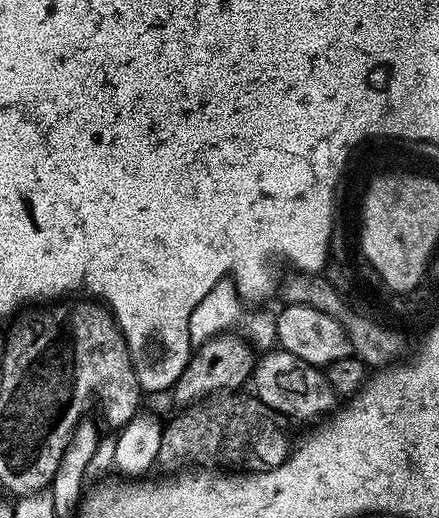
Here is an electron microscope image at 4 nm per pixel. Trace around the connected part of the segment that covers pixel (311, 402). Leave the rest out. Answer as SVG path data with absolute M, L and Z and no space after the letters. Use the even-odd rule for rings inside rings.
M268 350L261 356L264 357L261 360L259 357L252 369L250 388L268 412L277 412L292 420L316 422L337 407L337 394L330 386L327 375L317 365L302 362L302 358L294 358L294 354L283 350Z

